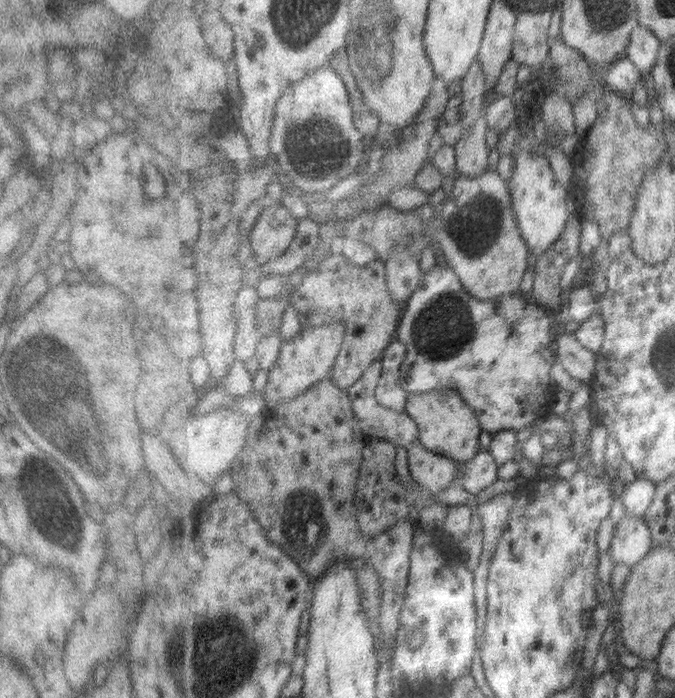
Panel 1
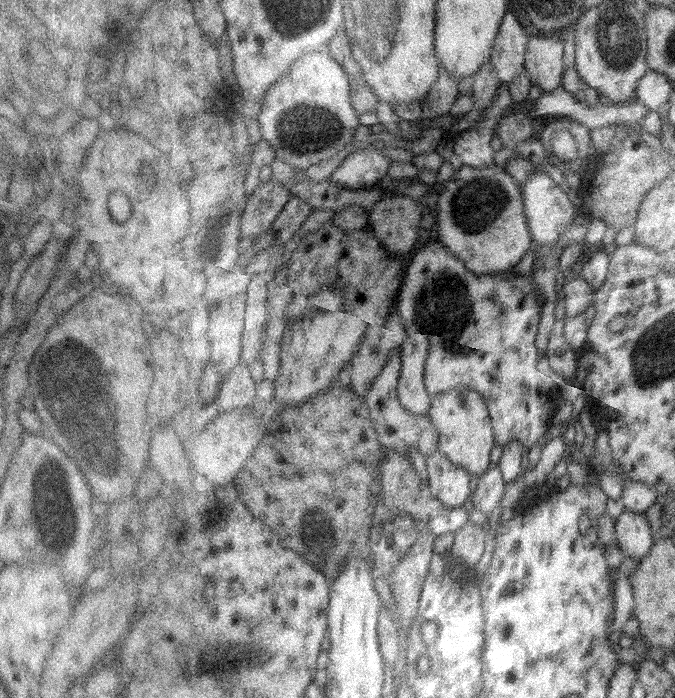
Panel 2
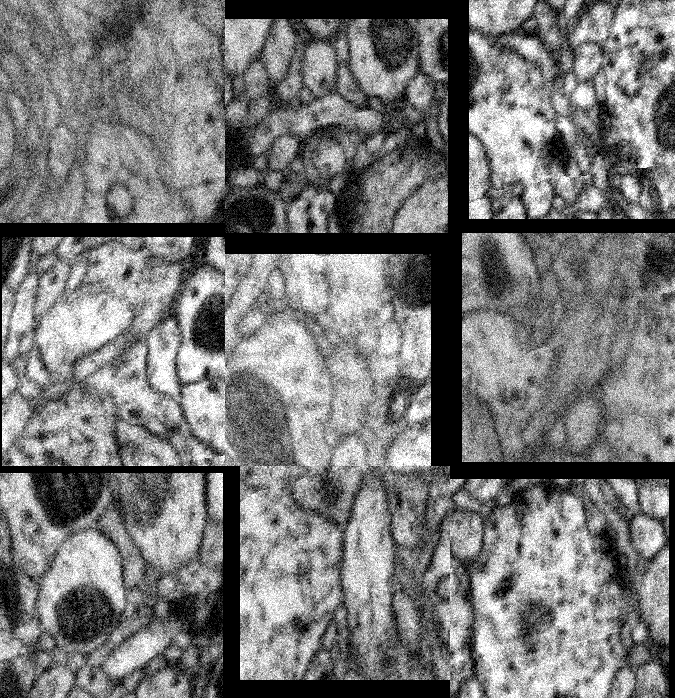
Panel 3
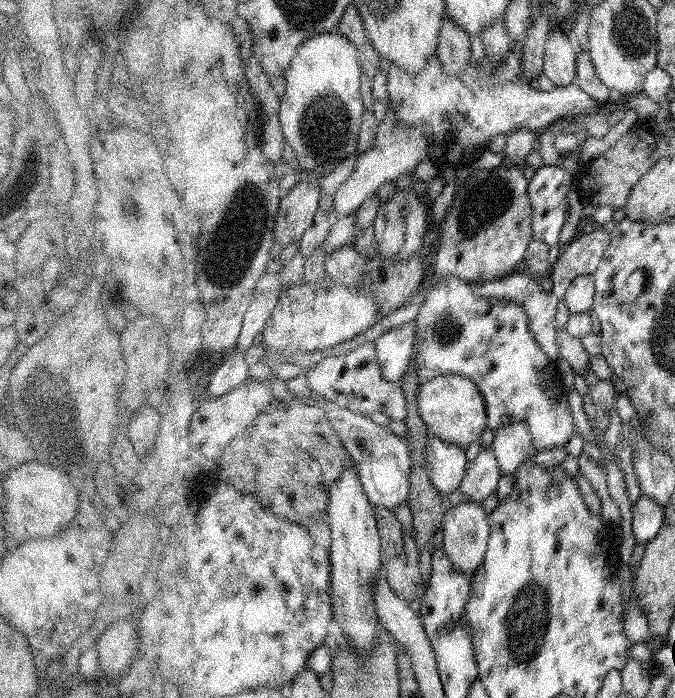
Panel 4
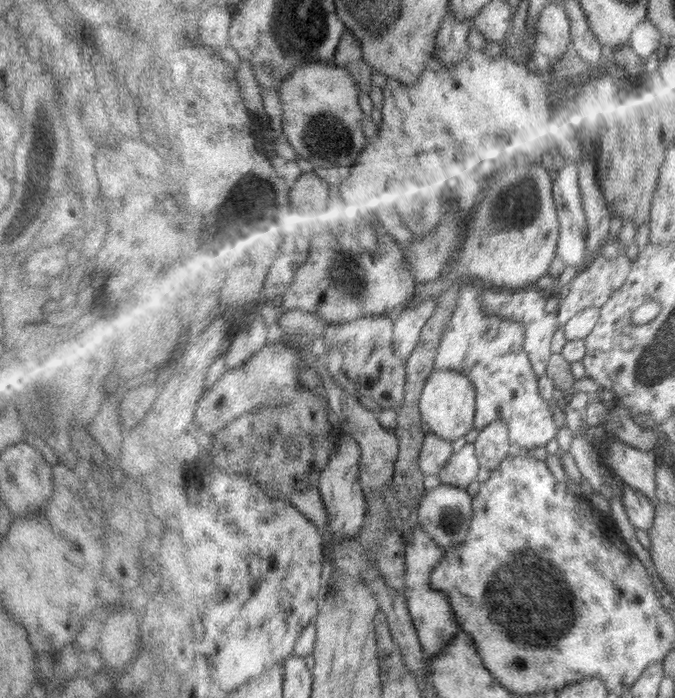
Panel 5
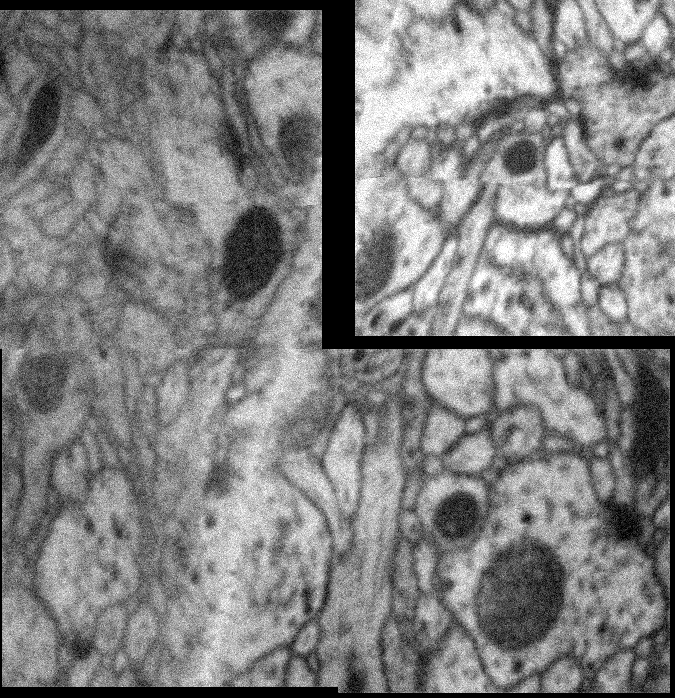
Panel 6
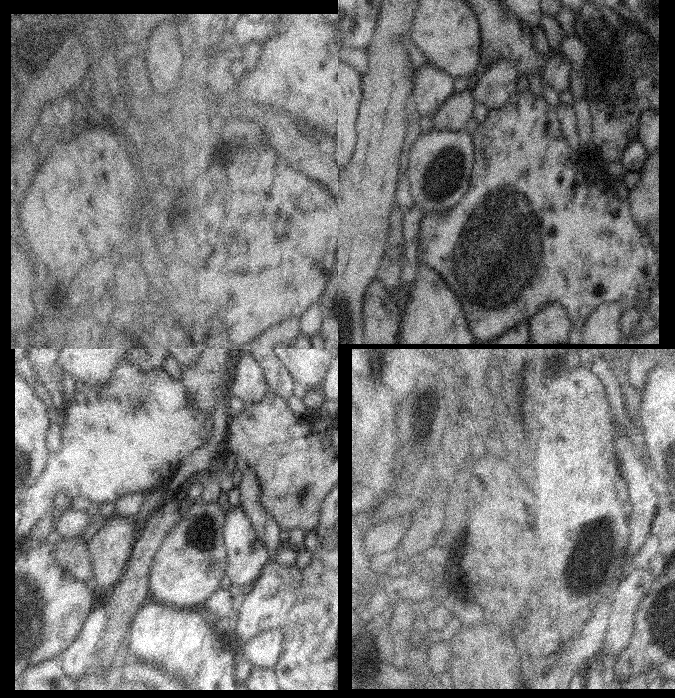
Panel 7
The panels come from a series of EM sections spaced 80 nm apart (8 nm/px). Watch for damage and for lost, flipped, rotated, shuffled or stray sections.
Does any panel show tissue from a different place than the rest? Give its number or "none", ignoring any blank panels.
none

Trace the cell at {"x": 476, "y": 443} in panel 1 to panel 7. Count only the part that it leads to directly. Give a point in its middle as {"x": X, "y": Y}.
{"x": 445, "y": 29}

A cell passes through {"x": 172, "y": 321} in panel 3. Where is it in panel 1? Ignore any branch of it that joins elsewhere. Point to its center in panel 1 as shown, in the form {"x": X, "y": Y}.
{"x": 392, "y": 395}

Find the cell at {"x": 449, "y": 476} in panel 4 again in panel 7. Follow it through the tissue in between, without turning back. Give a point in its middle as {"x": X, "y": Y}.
{"x": 433, "y": 88}

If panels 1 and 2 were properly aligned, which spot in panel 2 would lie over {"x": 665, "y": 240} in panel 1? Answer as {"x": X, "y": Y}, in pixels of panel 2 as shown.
{"x": 668, "y": 242}

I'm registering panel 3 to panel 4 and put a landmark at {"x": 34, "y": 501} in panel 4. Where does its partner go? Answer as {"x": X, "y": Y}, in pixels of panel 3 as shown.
{"x": 489, "y": 258}

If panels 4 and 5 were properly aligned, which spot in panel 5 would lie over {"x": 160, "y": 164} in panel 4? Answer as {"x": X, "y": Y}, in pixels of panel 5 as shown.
{"x": 162, "y": 175}

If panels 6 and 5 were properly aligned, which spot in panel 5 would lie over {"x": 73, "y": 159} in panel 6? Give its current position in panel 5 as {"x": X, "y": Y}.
{"x": 87, "y": 174}

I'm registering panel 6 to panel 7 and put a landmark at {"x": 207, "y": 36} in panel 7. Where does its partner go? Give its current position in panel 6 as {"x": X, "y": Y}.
{"x": 217, "y": 367}

